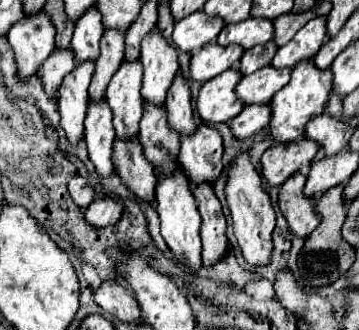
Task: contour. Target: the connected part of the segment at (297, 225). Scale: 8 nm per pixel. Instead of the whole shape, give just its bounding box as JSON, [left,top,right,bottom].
[279,175,319,237]

